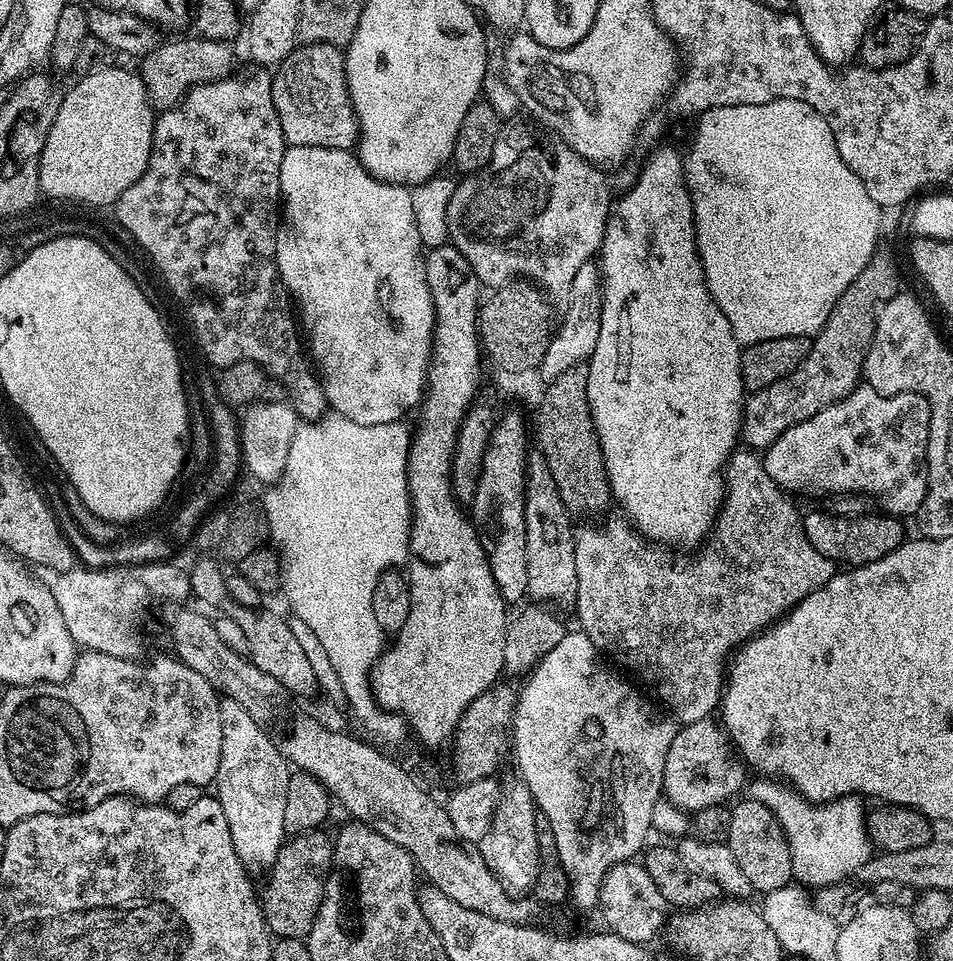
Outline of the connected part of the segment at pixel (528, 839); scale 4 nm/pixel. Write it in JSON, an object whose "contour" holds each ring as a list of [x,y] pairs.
{"contour":[[[519,778],[503,793],[492,816],[492,824],[488,832],[478,841],[478,847],[486,866],[498,878],[498,882],[513,894],[528,894],[536,887],[536,879],[540,873],[540,847],[536,833],[538,809],[523,781]]]}

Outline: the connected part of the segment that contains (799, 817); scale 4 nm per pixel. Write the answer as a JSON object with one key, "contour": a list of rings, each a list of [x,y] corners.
{"contour":[[[772,778],[757,781],[750,792],[751,799],[762,802],[778,818],[790,842],[792,875],[796,884],[815,890],[847,881],[859,873],[861,866],[873,855],[874,845],[868,836],[865,801],[859,795],[849,794],[839,800],[814,804],[787,783]]]}

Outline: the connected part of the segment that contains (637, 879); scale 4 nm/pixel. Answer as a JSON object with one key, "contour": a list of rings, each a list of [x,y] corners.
{"contour":[[[643,863],[614,864],[600,883],[598,912],[604,915],[607,931],[626,938],[635,944],[651,945],[656,935],[661,935],[666,924],[666,903],[662,893],[654,886]]]}

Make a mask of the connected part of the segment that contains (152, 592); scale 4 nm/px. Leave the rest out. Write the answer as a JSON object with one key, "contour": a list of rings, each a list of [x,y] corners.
{"contour":[[[175,563],[132,564],[129,568],[85,568],[74,566],[65,572],[50,570],[46,566],[35,566],[34,575],[54,594],[54,602],[58,602],[58,610],[62,610],[62,619],[66,622],[66,630],[70,630],[70,638],[81,649],[89,652],[101,652],[130,660],[141,655],[140,640],[132,629],[132,623],[139,612],[147,610],[151,604],[163,605],[165,602],[184,602],[189,599],[190,585],[188,572],[175,568]]]}

